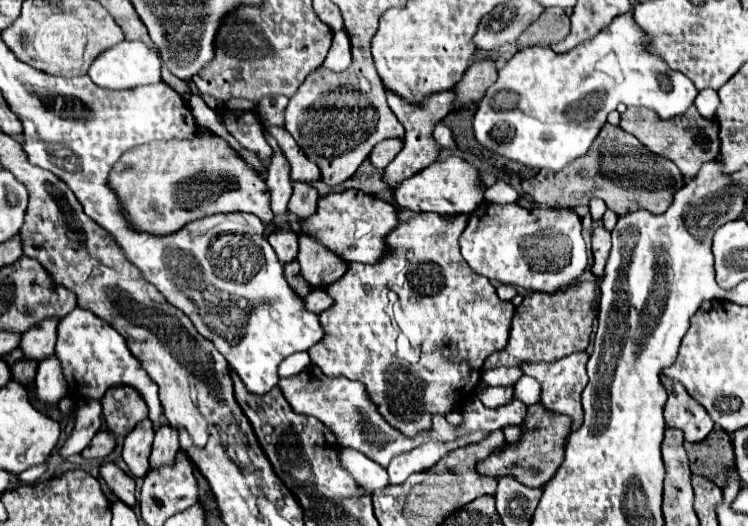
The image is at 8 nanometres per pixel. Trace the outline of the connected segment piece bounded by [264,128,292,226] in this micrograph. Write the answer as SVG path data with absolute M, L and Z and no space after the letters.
M264 128L266 132L266 138L274 150L274 158L270 160L270 166L268 166L268 176L266 176L266 184L270 188L270 194L272 194L272 210L276 214L276 224L282 224L286 212L288 212L288 200L292 196L292 180L290 180L290 164L286 162L280 146L274 142L274 138L270 138L268 130Z

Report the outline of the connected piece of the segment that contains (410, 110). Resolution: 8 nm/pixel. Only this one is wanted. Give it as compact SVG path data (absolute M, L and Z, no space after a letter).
M450 90L450 92L440 92L440 94L434 94L432 98L428 98L422 106L410 106L406 102L402 102L398 96L386 92L388 96L388 104L392 108L392 112L396 114L396 118L402 122L402 126L406 128L406 138L404 138L404 148L402 152L384 168L384 174L382 174L382 180L390 186L390 190L394 190L394 186L398 186L398 182L404 182L406 178L412 178L414 174L418 174L420 170L424 170L426 166L430 166L434 160L438 160L440 152L444 150L442 146L438 146L438 142L434 142L434 136L432 136L432 128L438 120L446 118L450 112L458 110L458 104L456 104L456 94Z

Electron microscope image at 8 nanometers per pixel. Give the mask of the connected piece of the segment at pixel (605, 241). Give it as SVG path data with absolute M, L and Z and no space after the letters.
M594 228L592 230L592 274L602 278L604 274L604 266L606 266L606 258L610 254L610 232L604 228Z

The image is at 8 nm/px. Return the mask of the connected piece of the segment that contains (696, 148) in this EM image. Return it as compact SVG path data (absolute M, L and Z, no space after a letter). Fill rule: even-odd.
M630 106L620 120L620 128L628 134L636 136L648 150L658 156L672 160L686 178L694 178L704 162L716 160L720 156L720 142L718 142L718 124L714 120L706 120L698 114L696 106L692 106L684 116L672 120L660 120L654 110L650 108L636 108ZM672 124L672 126L668 126ZM676 124L676 126L674 126Z

